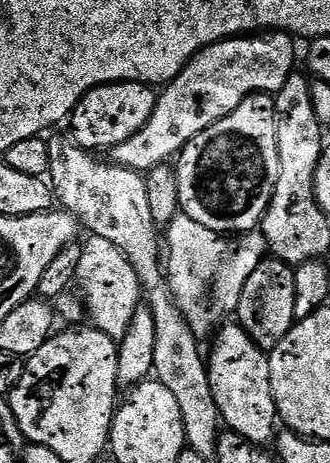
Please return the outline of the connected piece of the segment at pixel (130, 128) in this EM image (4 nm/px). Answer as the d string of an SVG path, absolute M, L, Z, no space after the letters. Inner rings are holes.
M109 82L105 86L96 86L81 97L81 102L67 119L68 133L77 146L90 152L108 151L123 144L135 136L151 120L151 112L155 112L157 94L152 85L143 82Z

